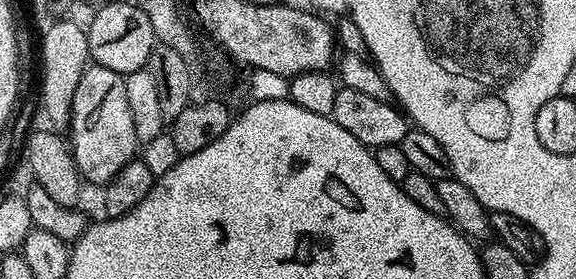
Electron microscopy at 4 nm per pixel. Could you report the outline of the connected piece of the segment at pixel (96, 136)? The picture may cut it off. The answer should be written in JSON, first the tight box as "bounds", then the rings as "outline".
{"bounds":[68,64,140,183],"outline":[[[97,64],[91,65],[80,80],[70,105],[68,123],[70,151],[87,183],[111,182],[140,149],[136,127],[132,124],[132,108],[128,106],[128,92],[123,75]]]}

